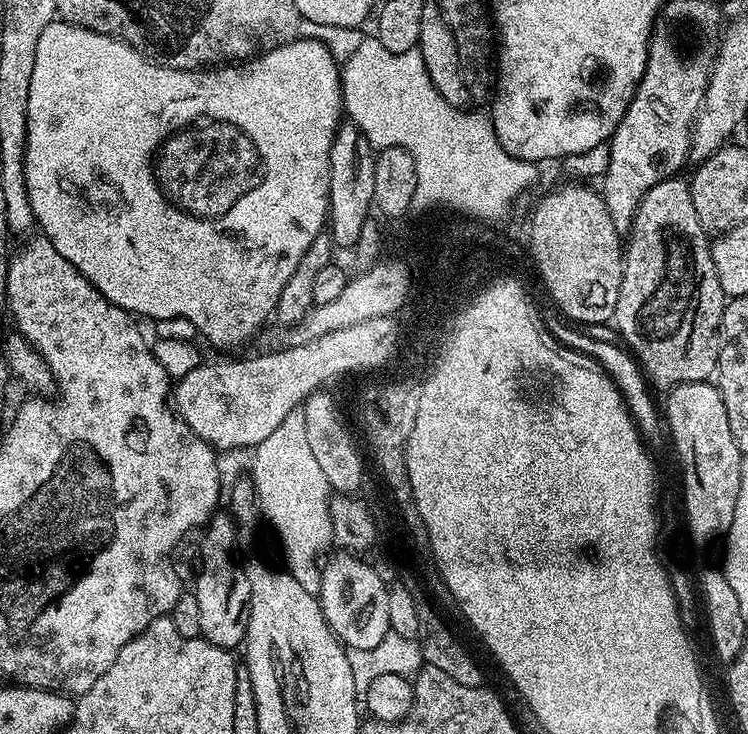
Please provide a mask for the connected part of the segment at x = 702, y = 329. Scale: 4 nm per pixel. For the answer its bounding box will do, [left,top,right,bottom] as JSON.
[612,178,726,390]

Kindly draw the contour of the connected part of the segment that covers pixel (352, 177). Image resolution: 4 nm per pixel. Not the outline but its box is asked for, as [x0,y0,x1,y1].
[327,122,374,249]

